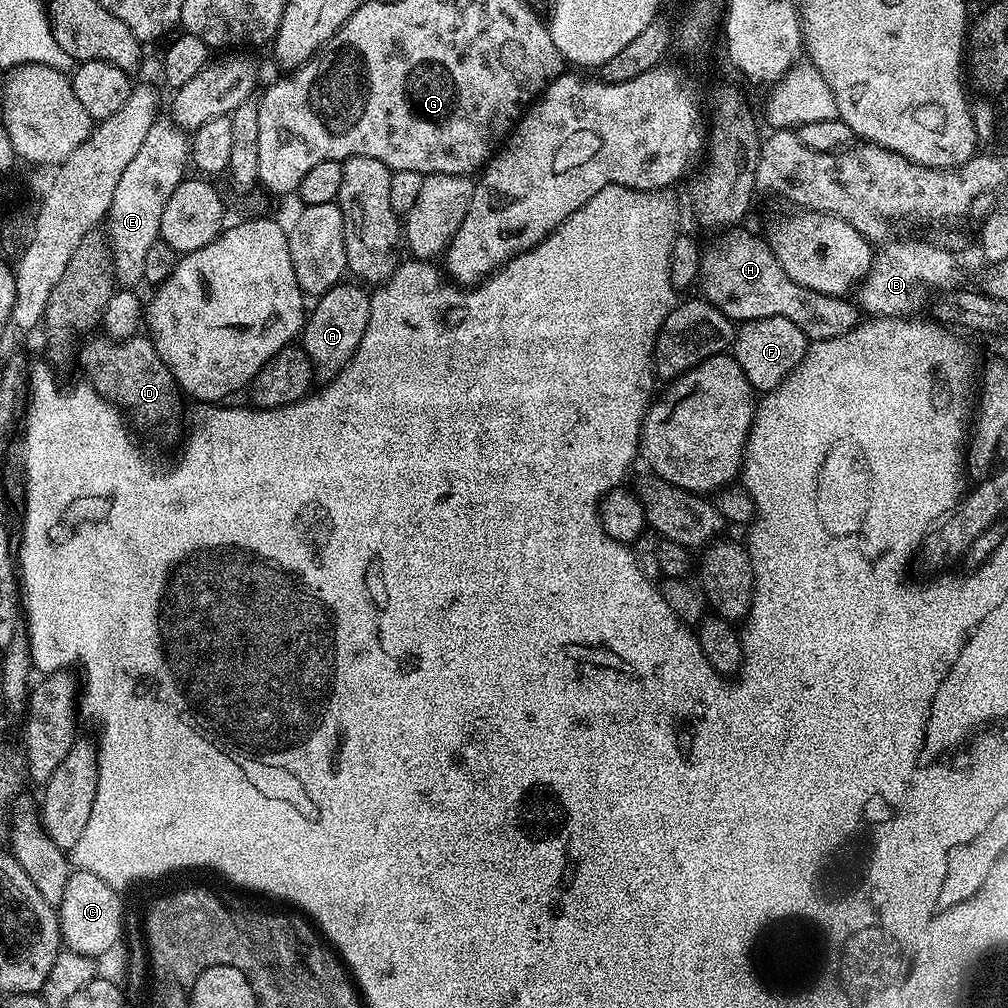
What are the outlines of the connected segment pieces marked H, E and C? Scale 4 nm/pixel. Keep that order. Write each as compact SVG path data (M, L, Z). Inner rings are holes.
M742 228L737 232L729 233L727 235L729 237L724 239L722 244L709 251L707 249L701 257L698 279L698 284L702 286L703 290L701 293L724 316L728 316L733 322L784 316L807 334L809 341L812 342L841 336L859 324L862 314L853 301L850 303L850 300L845 297L818 294L817 291L802 287L800 283L794 282L781 268L781 264L771 250L771 245L765 239L764 241L758 240L744 230L746 229Z
M158 118L154 126L150 126L145 140L142 142L142 150L134 154L130 166L126 166L122 178L118 178L118 186L114 190L114 202L110 206L106 217L106 235L112 246L112 261L116 266L116 278L121 285L136 286L144 279L144 267L146 266L146 250L154 246L154 242L160 239L160 227L162 226L162 210L166 210L166 201L170 194L178 190L180 183L186 179L184 164L190 160L190 136L179 124L168 118Z
M76 870L68 877L64 901L58 909L60 939L69 952L97 958L110 946L121 943L120 931L124 928L124 908L120 905L121 893L111 888L98 874Z

